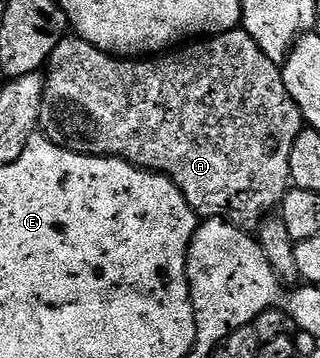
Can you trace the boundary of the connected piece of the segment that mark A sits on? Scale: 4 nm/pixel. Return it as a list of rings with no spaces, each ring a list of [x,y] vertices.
[[[243,29],[225,31],[222,35],[211,35],[190,43],[193,43],[190,47],[182,46],[177,49],[182,51],[174,50],[160,57],[123,59],[95,49],[86,39],[61,39],[43,71],[45,95],[41,98],[40,130],[45,138],[68,151],[80,155],[109,155],[113,159],[126,159],[131,165],[142,167],[145,171],[166,175],[183,193],[187,205],[191,205],[198,216],[224,217],[227,222],[234,223],[239,228],[256,228],[267,213],[280,208],[281,199],[291,186],[291,149],[303,128],[299,105],[295,105],[291,93],[287,93],[287,85],[283,85],[281,67],[273,63],[271,57],[267,57],[267,53],[263,53],[263,49],[259,49],[259,45],[255,45],[255,41],[251,41],[251,37]]]

